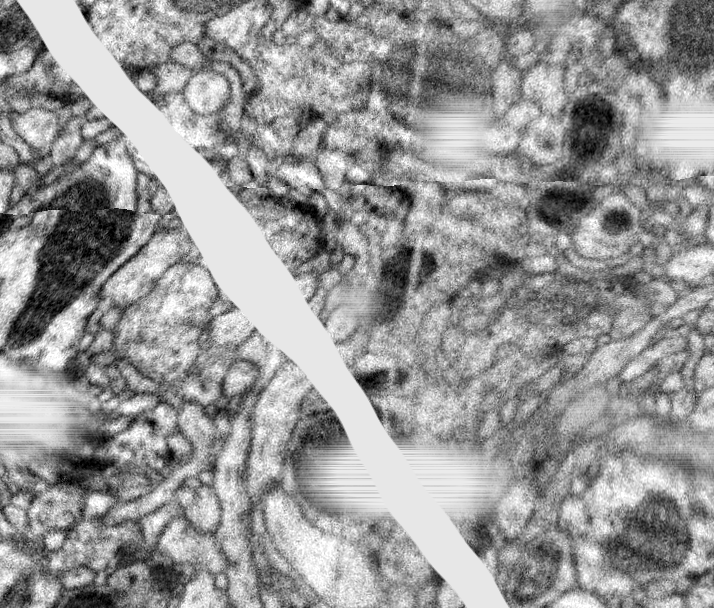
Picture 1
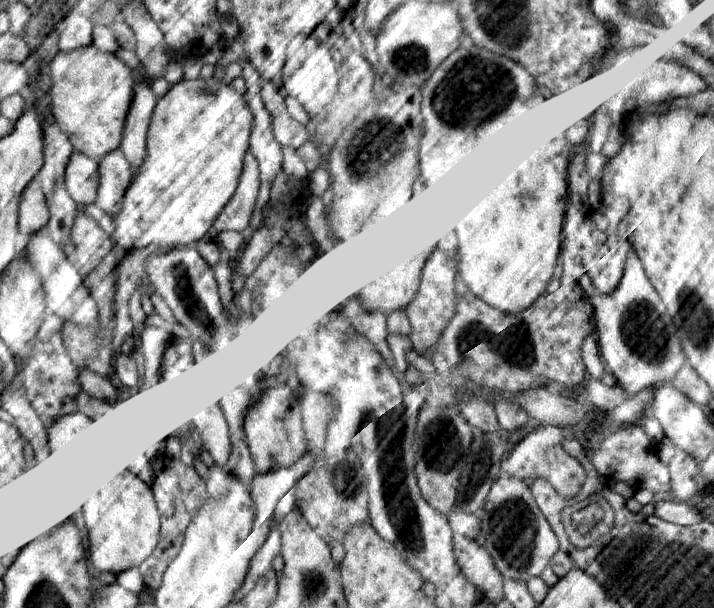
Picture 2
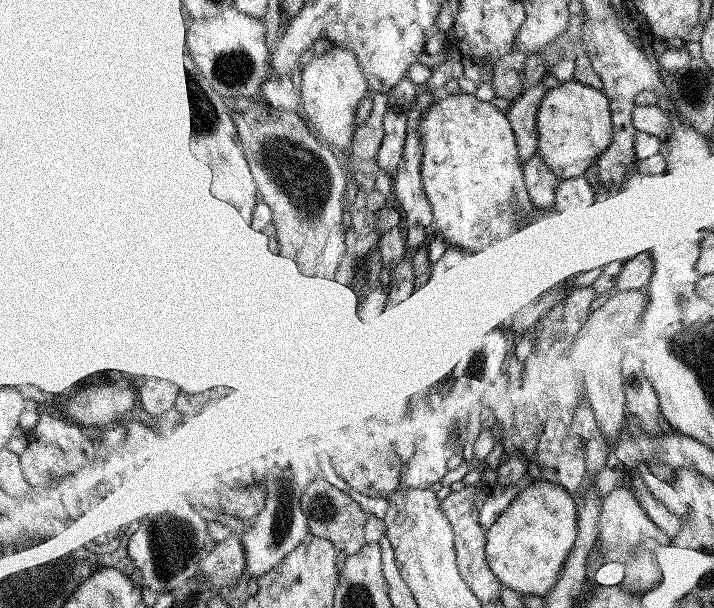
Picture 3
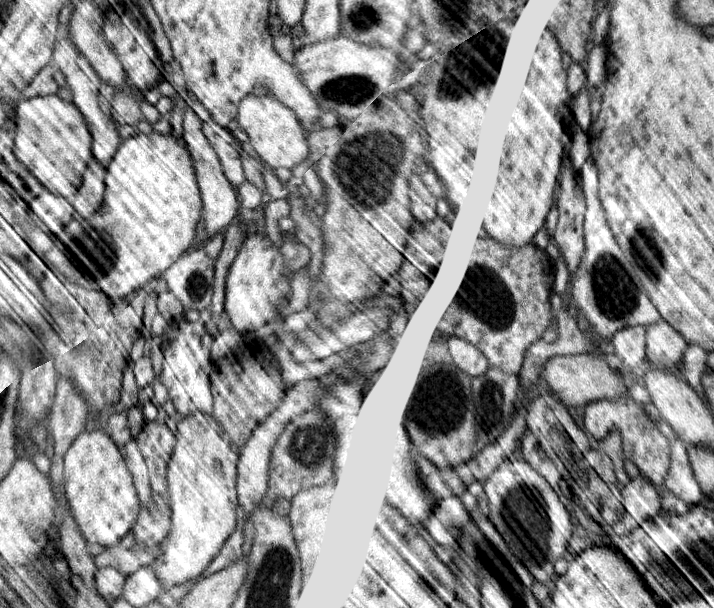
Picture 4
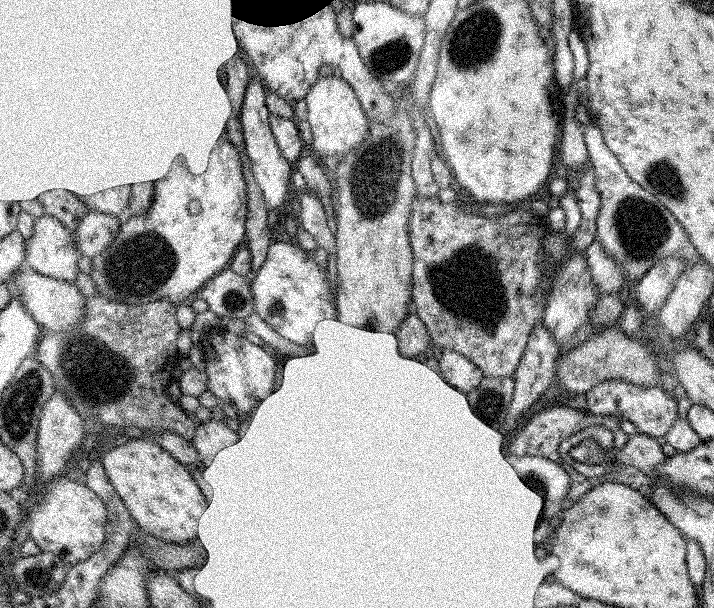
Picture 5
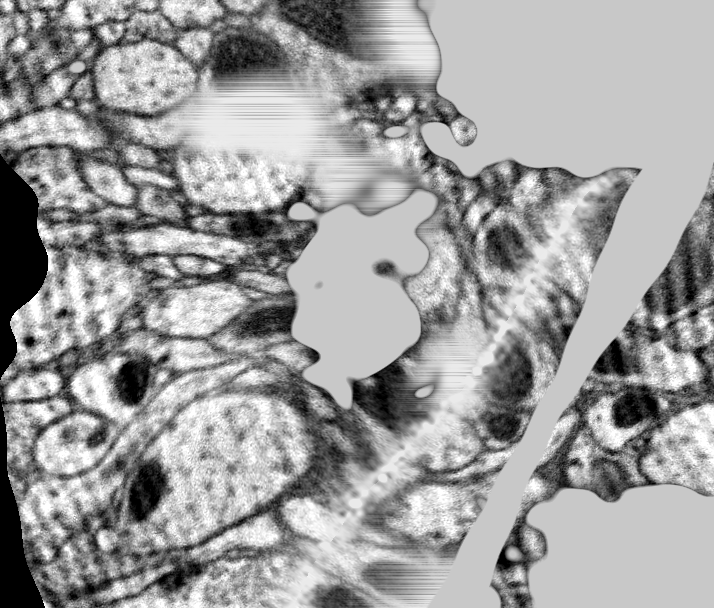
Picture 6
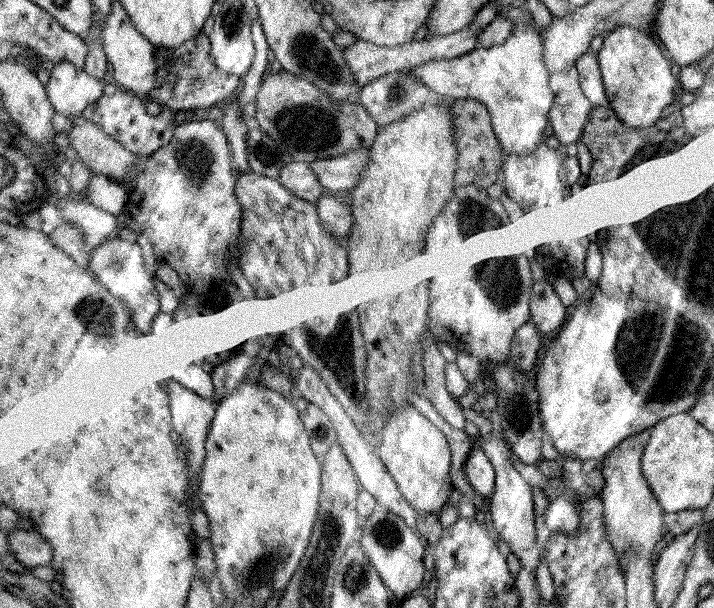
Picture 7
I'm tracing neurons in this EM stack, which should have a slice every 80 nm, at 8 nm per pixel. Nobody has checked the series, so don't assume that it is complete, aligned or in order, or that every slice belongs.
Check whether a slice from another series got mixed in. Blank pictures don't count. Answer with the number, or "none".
1

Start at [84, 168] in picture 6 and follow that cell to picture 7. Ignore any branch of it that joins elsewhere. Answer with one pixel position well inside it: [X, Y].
[561, 517]

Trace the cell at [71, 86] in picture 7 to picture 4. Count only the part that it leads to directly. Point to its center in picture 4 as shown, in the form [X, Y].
[707, 467]

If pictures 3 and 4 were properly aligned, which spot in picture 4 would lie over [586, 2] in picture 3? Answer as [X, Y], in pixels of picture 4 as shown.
[41, 10]

